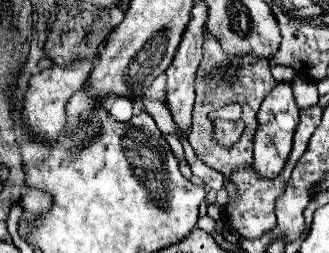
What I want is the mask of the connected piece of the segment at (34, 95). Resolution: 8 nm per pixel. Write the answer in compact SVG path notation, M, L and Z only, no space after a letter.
M95 54L92 59L77 59L71 65L59 67L53 65L51 69L39 71L35 75L29 77L29 85L25 91L25 105L23 105L23 121L35 129L35 133L45 139L45 141L53 141L59 139L65 131L67 125L67 101L71 99L73 93L81 91L83 87L87 87L89 83L89 75L93 71L93 65L98 61L98 55Z

